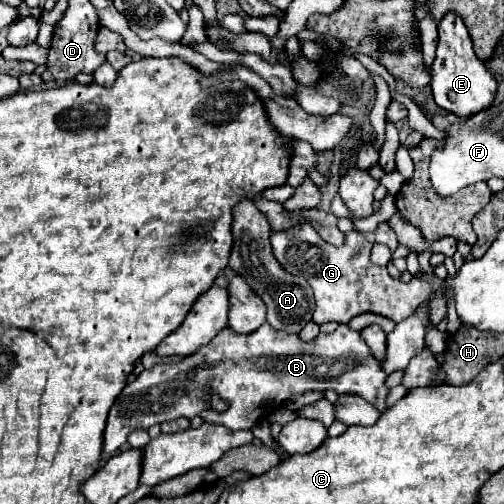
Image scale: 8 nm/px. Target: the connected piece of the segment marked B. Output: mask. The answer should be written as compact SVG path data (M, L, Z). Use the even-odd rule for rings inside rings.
M267 322L259 326L253 334L237 334L229 326L219 330L219 334L205 346L201 346L195 354L185 356L181 362L175 364L157 364L149 370L143 370L131 384L127 384L121 394L117 396L115 404L111 406L107 428L105 428L105 444L103 450L113 454L121 444L125 444L129 432L133 430L147 430L153 424L163 424L177 418L195 418L201 416L205 422L223 424L229 430L247 430L261 418L271 416L281 404L293 400L307 390L335 390L337 394L357 394L371 402L377 410L385 410L385 396L387 388L383 386L385 372L379 368L377 360L373 358L369 346L361 340L359 332L351 330L349 326L339 326L331 334L319 334L317 338L303 342L297 334L285 334L281 330L273 330ZM211 396L219 396L225 404L225 412L217 412L211 408Z

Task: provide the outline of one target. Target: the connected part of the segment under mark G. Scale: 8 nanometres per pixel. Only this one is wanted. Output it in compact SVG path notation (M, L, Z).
M301 222L293 226L293 230L279 230L271 234L271 248L281 262L281 266L295 276L303 276L315 294L315 312L313 320L317 324L325 322L343 322L347 324L353 316L363 312L375 312L391 318L393 322L401 322L409 318L415 308L419 308L431 296L431 284L413 276L409 282L401 282L389 276L387 266L375 266L369 260L371 242L357 230L349 232L345 238L345 246L335 248L329 246L321 236L313 230L309 222Z

